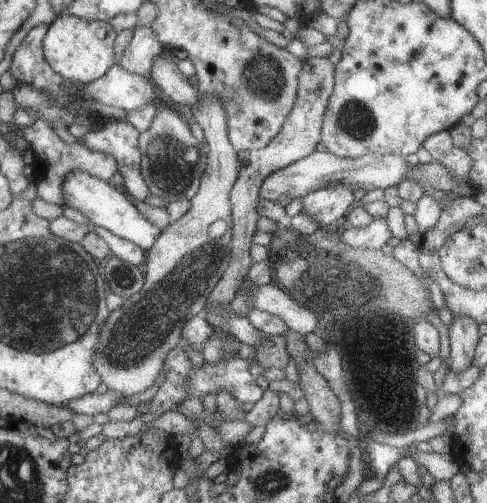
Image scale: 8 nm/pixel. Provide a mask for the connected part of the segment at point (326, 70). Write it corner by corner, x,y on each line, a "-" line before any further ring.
327,57
307,59
304,64
304,71
300,75
298,102
285,122
281,133
266,148
239,152
242,163
241,173
235,187
232,189
234,225
234,238
233,243
231,243
232,264
221,278
220,283
217,284
215,290
213,290
212,296
209,296
209,307
231,305
231,302
239,296
238,291
242,288
248,273
254,266
253,258
251,258
251,246
253,246
253,238
258,232
257,220
262,216
258,209
263,200
260,196
260,191
265,180
277,170
289,167
299,160
314,154
317,151
317,146
322,142
322,129
326,111
336,88
336,66

